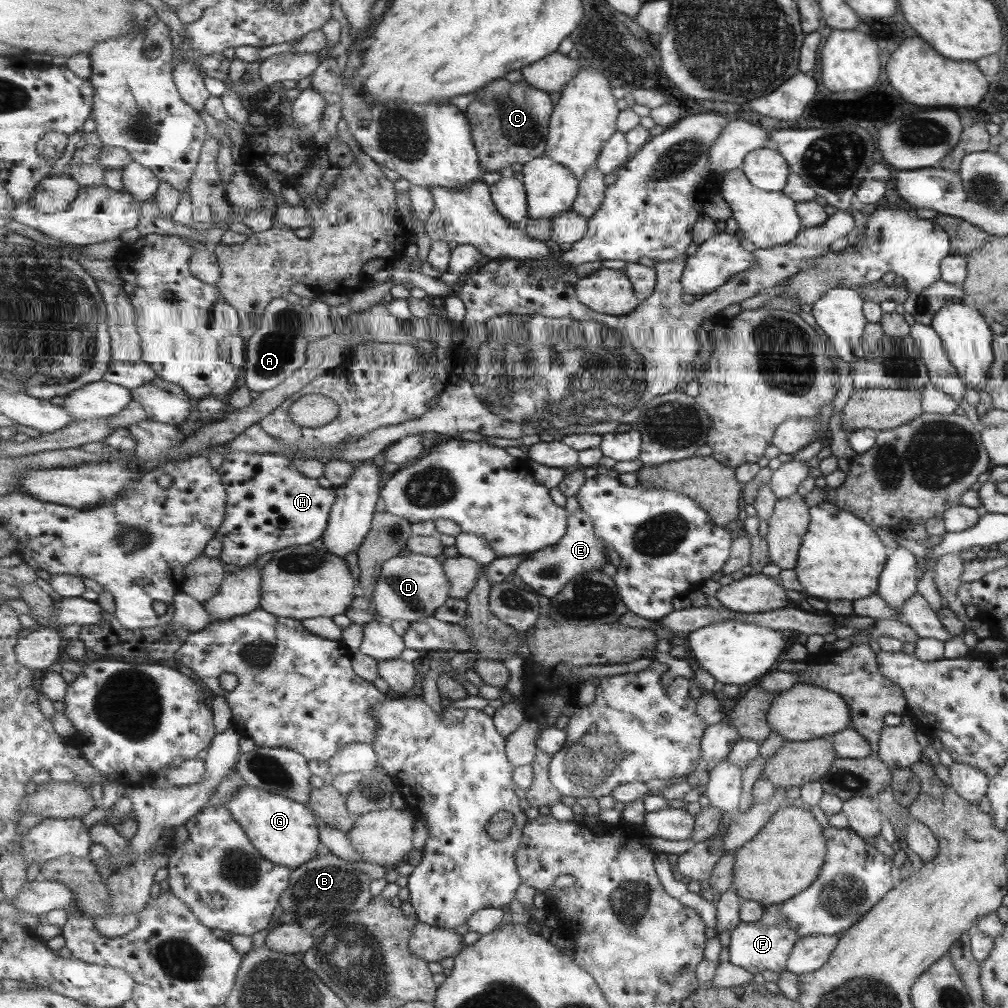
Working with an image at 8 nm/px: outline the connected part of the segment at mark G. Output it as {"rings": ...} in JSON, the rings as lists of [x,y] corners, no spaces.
{"rings":[[[245,785],[234,793],[227,801],[226,808],[231,811],[235,821],[239,822],[246,833],[250,836],[251,842],[263,853],[272,863],[290,866],[293,870],[302,864],[309,863],[318,857],[318,852],[323,845],[320,840],[320,826],[314,812],[305,804],[271,792],[263,791],[263,788]]]}

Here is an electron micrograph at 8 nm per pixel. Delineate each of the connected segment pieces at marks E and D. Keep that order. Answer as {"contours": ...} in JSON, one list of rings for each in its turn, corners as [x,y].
{"contours":[[[[580,508],[573,516],[569,515],[568,531],[560,542],[538,553],[530,554],[530,557],[518,566],[515,573],[535,592],[551,600],[574,576],[586,574],[587,571],[599,570],[603,564],[609,563],[605,558],[606,549],[609,547],[598,538],[594,521]]],[[[411,553],[409,556],[397,556],[386,560],[381,567],[372,600],[374,609],[385,621],[405,620],[410,623],[424,621],[434,616],[435,611],[441,608],[450,597],[450,584],[443,565],[434,556]]]]}

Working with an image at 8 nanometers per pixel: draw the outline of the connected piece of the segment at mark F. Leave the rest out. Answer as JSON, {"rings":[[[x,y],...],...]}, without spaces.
{"rings":[[[781,903],[765,905],[765,914],[759,922],[743,922],[731,932],[729,959],[733,964],[757,974],[763,970],[781,972],[786,970],[786,960],[789,958],[794,944],[800,936],[786,924],[781,917]]]}

